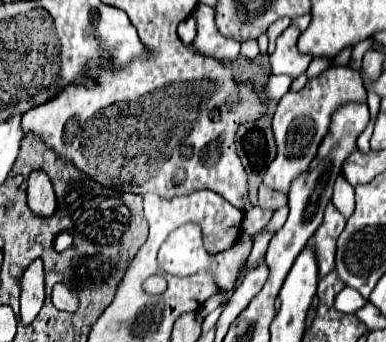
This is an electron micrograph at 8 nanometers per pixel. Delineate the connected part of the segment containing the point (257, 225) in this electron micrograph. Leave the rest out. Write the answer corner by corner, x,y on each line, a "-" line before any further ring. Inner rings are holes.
248,198
245,199
244,209
241,227
243,232
251,236
260,232
273,215
273,211
253,206

